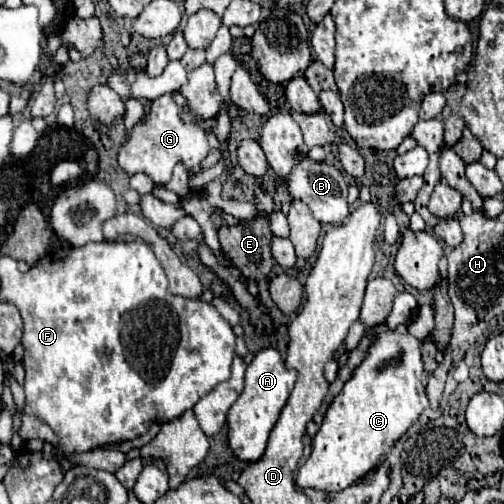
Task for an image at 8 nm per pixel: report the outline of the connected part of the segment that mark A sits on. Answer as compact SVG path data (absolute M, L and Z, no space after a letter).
M262 348L246 368L246 382L240 398L228 410L228 446L244 462L256 462L268 442L268 434L278 420L286 398L296 382L296 370L288 370L276 348Z

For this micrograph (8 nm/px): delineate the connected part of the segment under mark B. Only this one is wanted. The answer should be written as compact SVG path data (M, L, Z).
M298 154L298 162L294 164L294 170L290 172L290 176L286 176L284 184L288 188L288 196L292 200L306 202L314 218L320 220L322 224L342 224L350 214L348 202L346 202L348 184L344 176L340 174L340 170L336 170L334 166L326 162L316 162L306 154Z

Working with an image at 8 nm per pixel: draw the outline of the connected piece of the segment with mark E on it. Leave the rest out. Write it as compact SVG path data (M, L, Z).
M256 184L254 188L256 194L256 208L260 212L260 218L252 218L252 220L240 220L238 226L220 226L218 230L218 238L220 238L220 246L222 250L232 258L232 262L242 270L242 274L254 282L264 280L272 266L274 266L274 258L270 254L270 242L272 242L272 232L270 232L270 214L274 212L274 200L272 194L266 192L262 186Z

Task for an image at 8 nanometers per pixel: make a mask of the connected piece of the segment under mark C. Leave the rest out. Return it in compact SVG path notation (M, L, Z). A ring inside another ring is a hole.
M380 322L372 326L366 336L372 340L366 358L360 362L360 366L352 372L352 378L344 384L342 392L330 402L324 420L312 438L312 452L308 460L302 464L296 476L296 484L300 488L318 488L326 492L340 492L354 484L356 480L368 476L370 470L374 470L386 456L388 448L394 446L394 442L418 420L424 408L428 408L428 398L424 392L424 366L420 358L420 340L414 338L408 332L406 324L396 326L394 330L388 328L386 322Z

